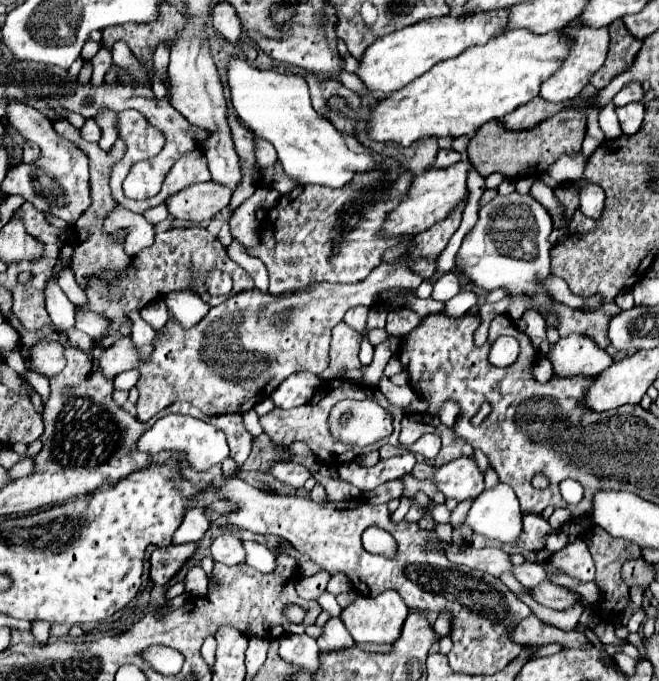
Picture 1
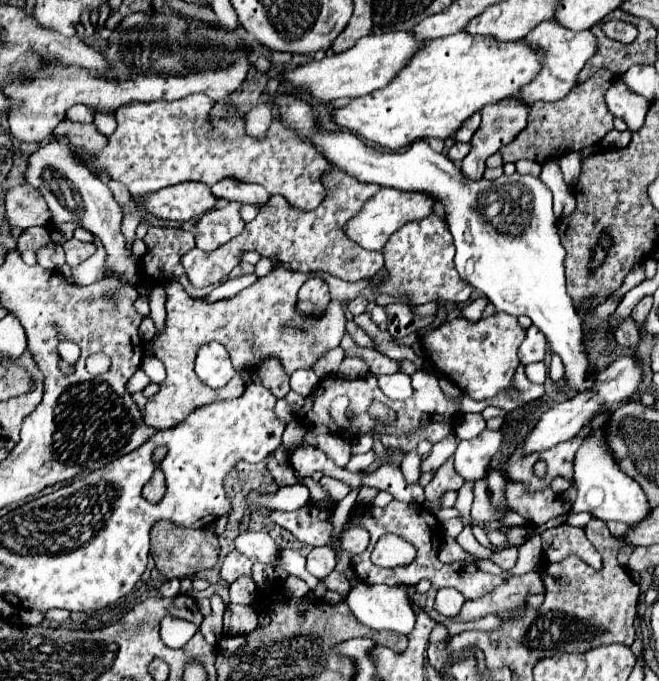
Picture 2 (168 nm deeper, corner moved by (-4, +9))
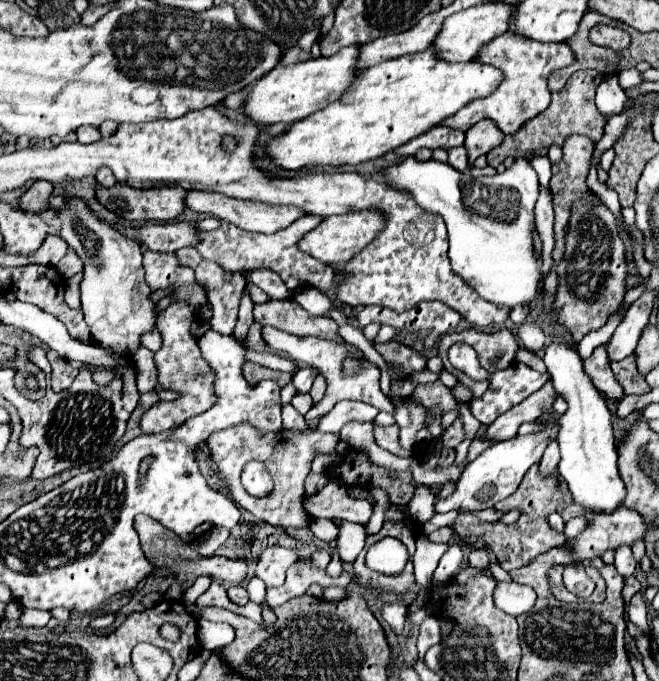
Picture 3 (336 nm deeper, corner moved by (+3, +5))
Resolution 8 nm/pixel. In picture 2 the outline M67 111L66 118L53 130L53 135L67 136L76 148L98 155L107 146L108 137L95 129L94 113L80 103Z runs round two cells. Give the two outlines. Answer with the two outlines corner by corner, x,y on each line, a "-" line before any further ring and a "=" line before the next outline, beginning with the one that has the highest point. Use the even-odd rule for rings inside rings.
80,103
73,105
67,111
66,118
68,118
68,120
73,120
74,122
92,124
93,120
95,119
94,113
92,113
91,110
87,108
87,106
=
65,118
53,130
54,136
67,136
73,146
92,155
98,155
107,146
108,137
95,129
95,125
74,122

